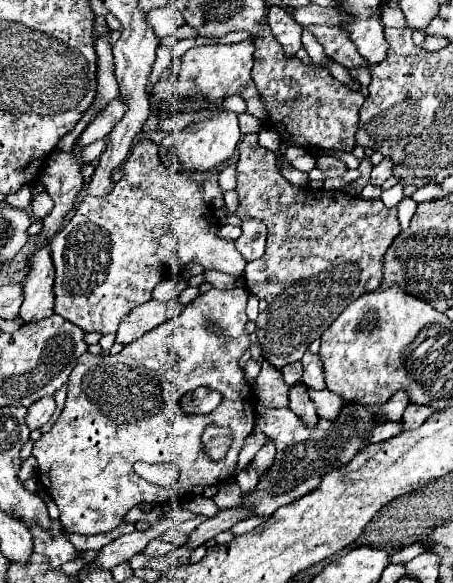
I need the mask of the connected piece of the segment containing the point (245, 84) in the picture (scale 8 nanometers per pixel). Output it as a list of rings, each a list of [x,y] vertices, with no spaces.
[[[240,41],[232,45],[200,45],[186,51],[182,55],[180,73],[172,77],[168,83],[158,81],[154,87],[154,95],[160,97],[160,117],[166,119],[178,111],[200,111],[214,105],[216,101],[226,99],[228,95],[242,95],[248,103],[248,113],[254,115],[260,121],[260,125],[264,125],[268,115],[260,99],[260,93],[254,81],[250,79],[254,51],[256,47],[252,41]]]

